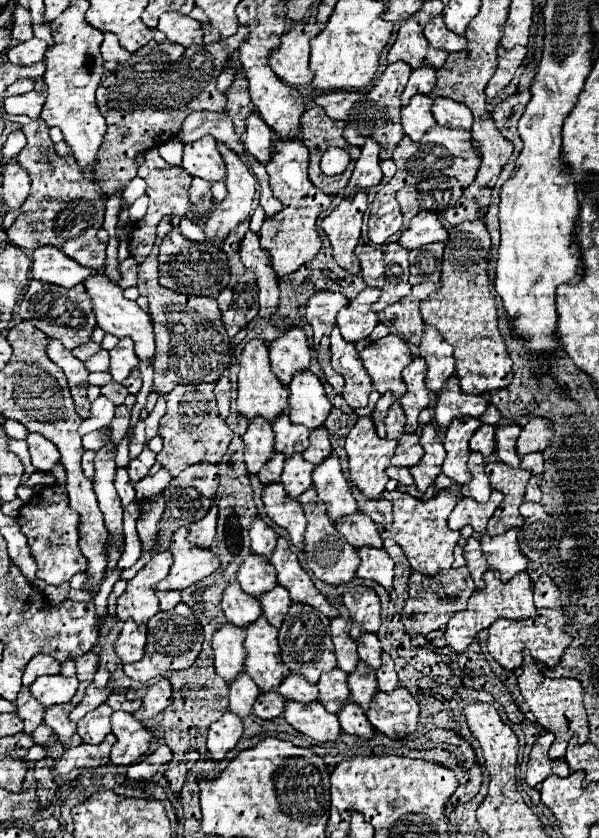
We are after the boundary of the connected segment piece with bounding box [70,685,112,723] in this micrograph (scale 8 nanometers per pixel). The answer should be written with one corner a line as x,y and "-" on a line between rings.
90,685
88,689
86,689
86,695
84,695
84,699
74,707
74,711
70,713
70,721
74,721
74,723
78,723
88,711
92,711
92,709
96,709
108,695
112,693
112,685
108,685
106,689
98,689
98,687
94,687
94,685

